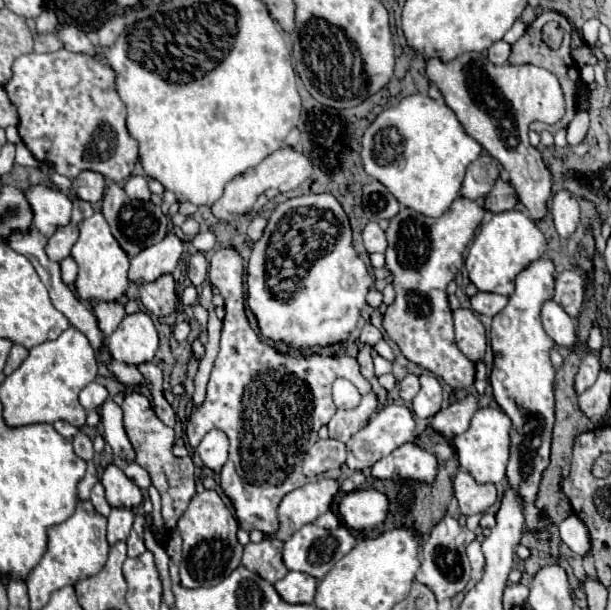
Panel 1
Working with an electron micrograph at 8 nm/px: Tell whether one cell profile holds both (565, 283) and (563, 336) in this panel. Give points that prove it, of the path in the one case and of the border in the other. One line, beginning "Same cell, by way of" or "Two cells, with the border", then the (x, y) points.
Two cells, with the border (553, 300), (555, 300), (555, 303), (558, 303), (571, 317), (576, 318)

